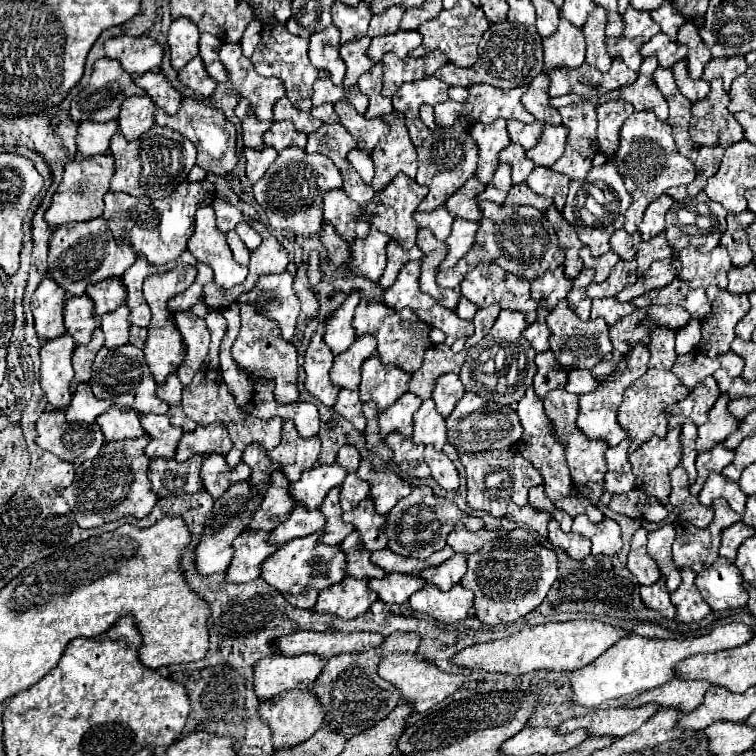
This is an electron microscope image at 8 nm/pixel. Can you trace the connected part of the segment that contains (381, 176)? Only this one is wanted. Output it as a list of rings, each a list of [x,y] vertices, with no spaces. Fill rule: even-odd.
[[[393,111],[383,117],[389,123],[389,133],[381,137],[377,147],[373,149],[373,163],[375,163],[375,177],[371,187],[379,193],[393,181],[399,173],[409,175],[415,179],[417,173],[417,153],[415,145],[409,139],[409,131],[405,127],[405,117],[399,111]]]

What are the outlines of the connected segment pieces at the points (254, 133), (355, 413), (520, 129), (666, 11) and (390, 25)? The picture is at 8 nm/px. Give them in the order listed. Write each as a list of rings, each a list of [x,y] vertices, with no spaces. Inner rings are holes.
[[[243,99],[239,101],[235,115],[241,121],[245,147],[261,149],[263,147],[263,133],[271,127],[271,123],[269,121],[257,121],[257,117],[253,117],[253,109],[249,109],[249,101],[243,101]]]
[[[341,389],[337,395],[337,401],[333,405],[333,409],[337,413],[341,413],[347,421],[351,421],[355,425],[357,431],[365,429],[365,417],[363,417],[363,403],[359,399],[357,391],[349,391],[349,389]]]
[[[509,119],[507,121],[507,129],[509,129],[509,137],[513,143],[519,143],[523,145],[525,149],[531,149],[539,135],[541,135],[541,129],[543,129],[543,123],[541,121],[533,121],[533,123],[521,123],[521,121],[515,121],[515,119]]]
[[[667,1],[665,5],[661,5],[661,9],[655,9],[651,13],[651,17],[661,25],[661,31],[665,35],[669,35],[671,41],[677,39],[677,31],[679,27],[685,23],[685,17],[681,17],[681,13],[677,13],[671,5],[671,1]]]
[[[397,5],[397,7],[389,7],[389,11],[385,11],[385,13],[373,15],[367,35],[377,37],[377,35],[387,35],[387,33],[397,33],[403,11],[405,9],[401,9],[401,5]]]

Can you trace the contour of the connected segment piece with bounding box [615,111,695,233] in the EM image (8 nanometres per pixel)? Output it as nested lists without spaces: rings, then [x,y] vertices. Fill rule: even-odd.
[[[635,111],[621,127],[619,149],[615,153],[615,167],[625,181],[627,193],[631,193],[633,201],[625,213],[625,231],[635,233],[637,225],[643,219],[643,211],[649,203],[661,197],[669,187],[689,185],[695,177],[695,165],[687,157],[683,157],[673,141],[671,125],[667,121],[659,121],[655,113]]]

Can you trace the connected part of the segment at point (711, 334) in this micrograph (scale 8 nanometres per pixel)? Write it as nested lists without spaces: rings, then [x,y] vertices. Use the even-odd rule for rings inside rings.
[[[717,285],[707,287],[707,297],[713,309],[701,321],[703,343],[701,351],[709,357],[727,353],[731,341],[735,339],[735,325],[747,315],[749,299],[747,295],[735,295],[727,289],[717,289]]]

